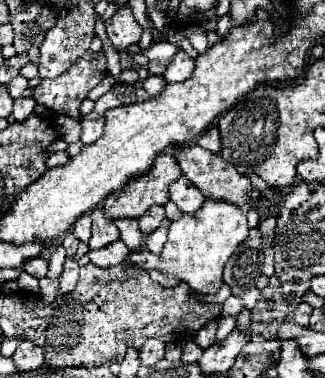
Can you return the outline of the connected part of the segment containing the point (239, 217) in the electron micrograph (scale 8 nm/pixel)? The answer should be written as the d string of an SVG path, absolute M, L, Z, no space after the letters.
M205 198L203 206L197 214L183 214L179 220L171 222L169 238L160 255L151 254L148 250L129 252L129 256L121 262L135 264L145 272L151 269L161 270L165 276L177 276L179 280L187 282L191 290L199 294L215 294L223 284L223 266L233 254L233 250L247 238L247 212L251 204L233 206L229 202L221 202L215 198Z

